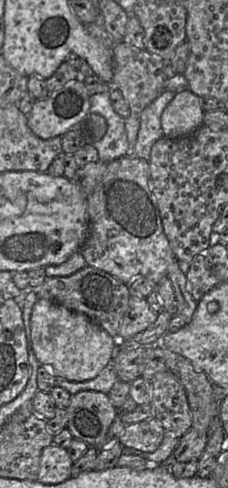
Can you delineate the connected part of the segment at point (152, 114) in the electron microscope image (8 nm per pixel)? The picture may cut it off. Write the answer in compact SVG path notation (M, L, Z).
M164 90L139 114L140 127L132 155L149 162L153 144L164 136L161 127L162 113L175 94Z

